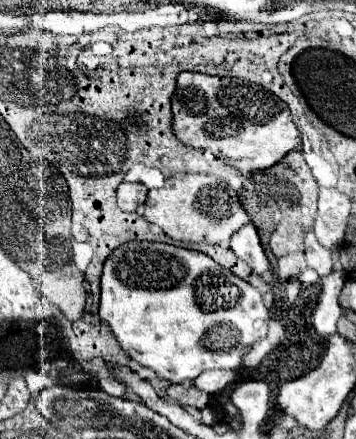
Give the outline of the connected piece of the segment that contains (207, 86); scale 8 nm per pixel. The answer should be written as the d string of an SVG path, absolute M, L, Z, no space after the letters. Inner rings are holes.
M181 72L171 102L175 136L187 146L211 150L243 174L277 164L301 144L301 134L291 120L289 106L273 92L241 78Z

